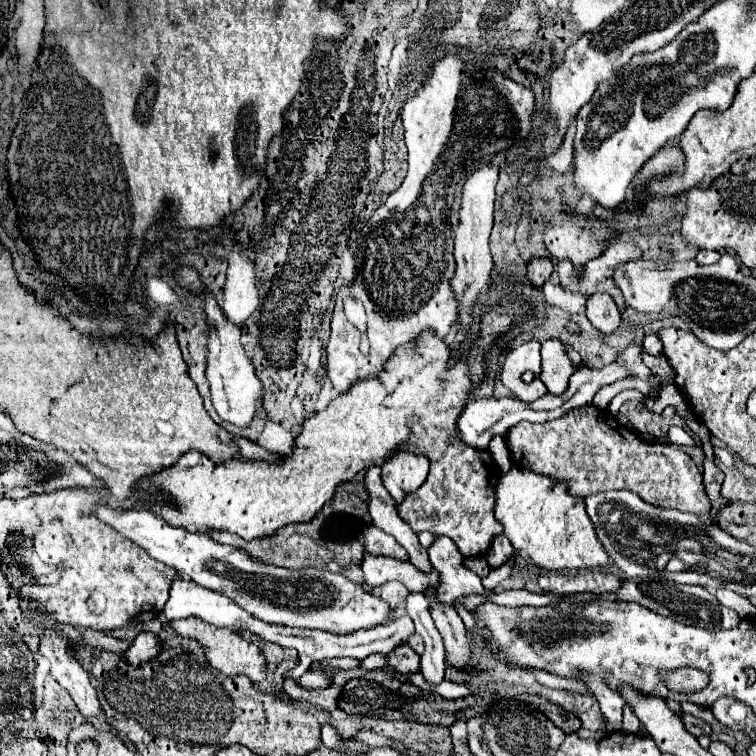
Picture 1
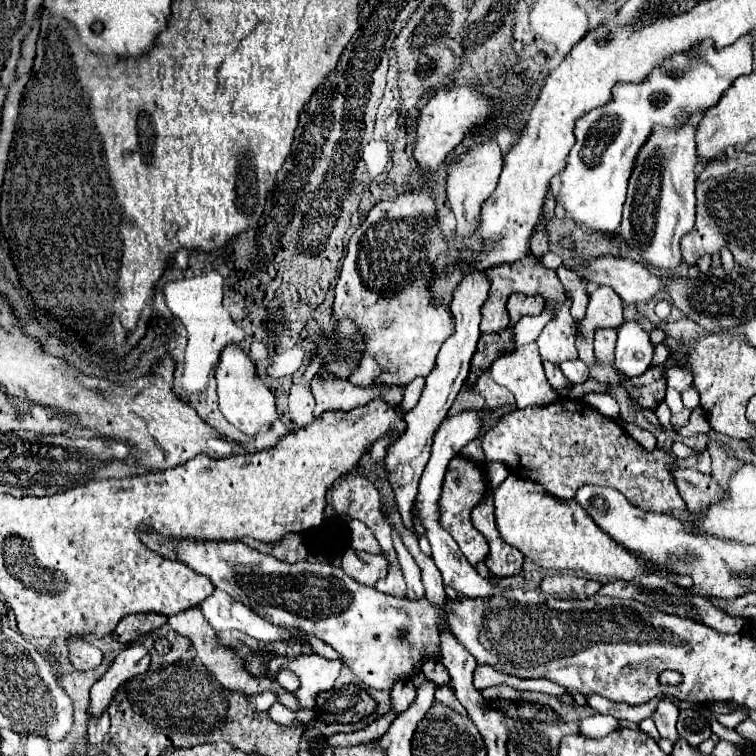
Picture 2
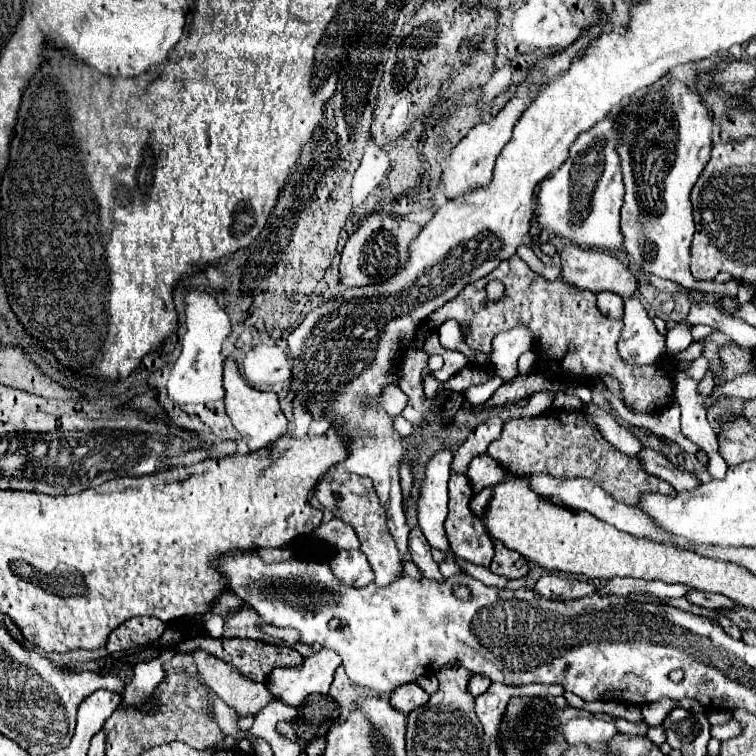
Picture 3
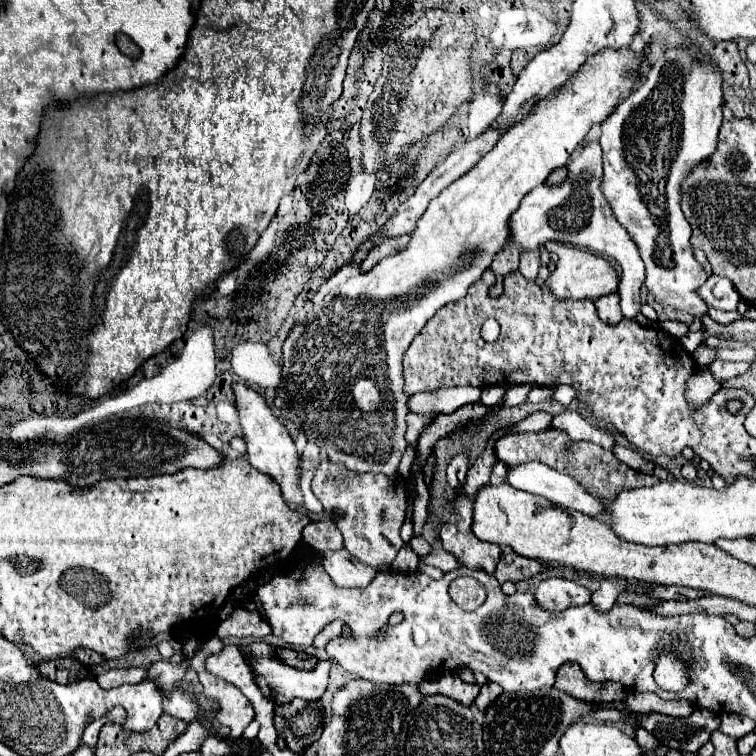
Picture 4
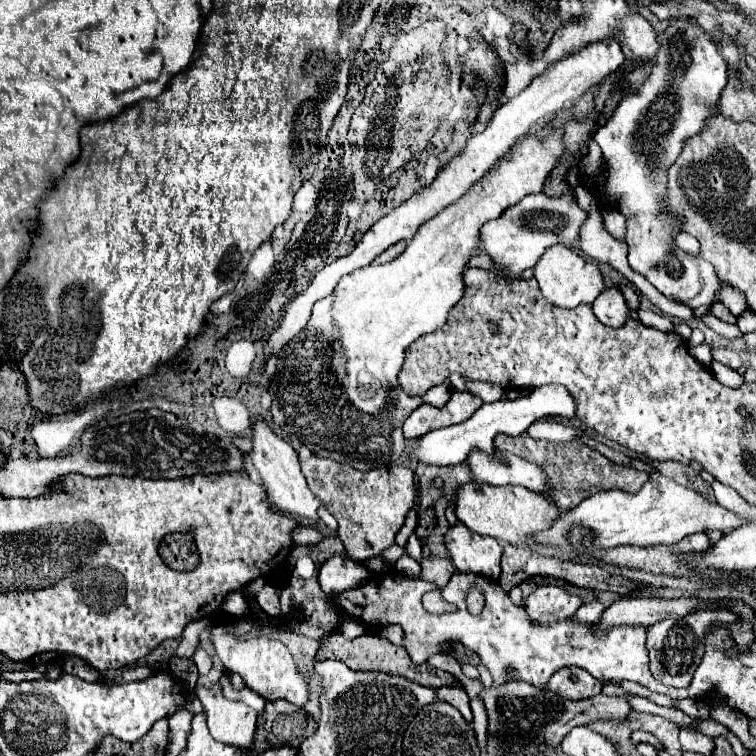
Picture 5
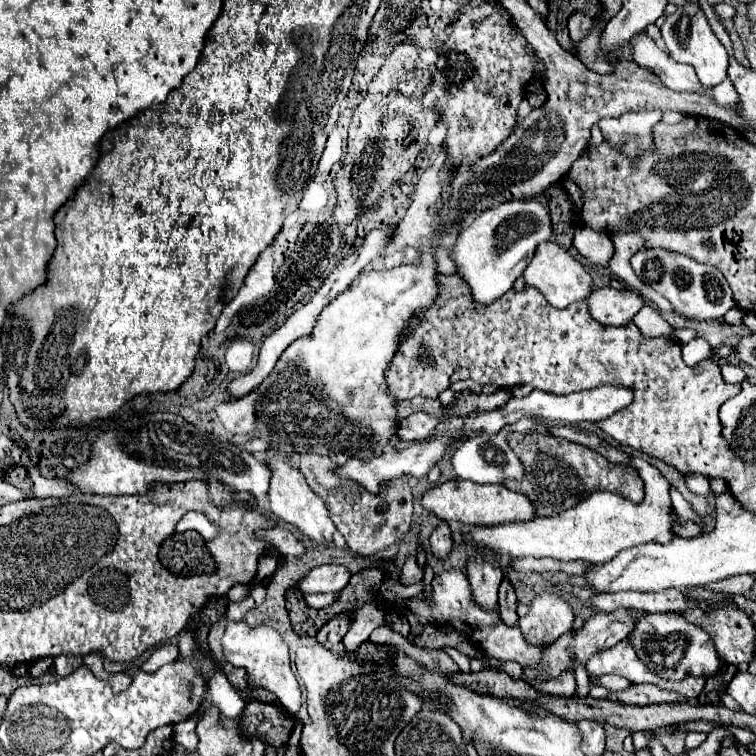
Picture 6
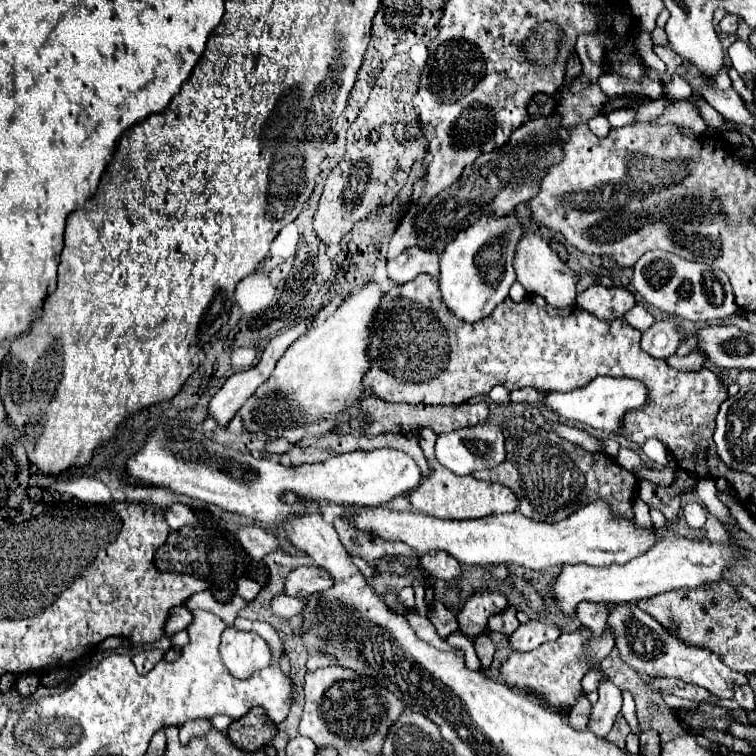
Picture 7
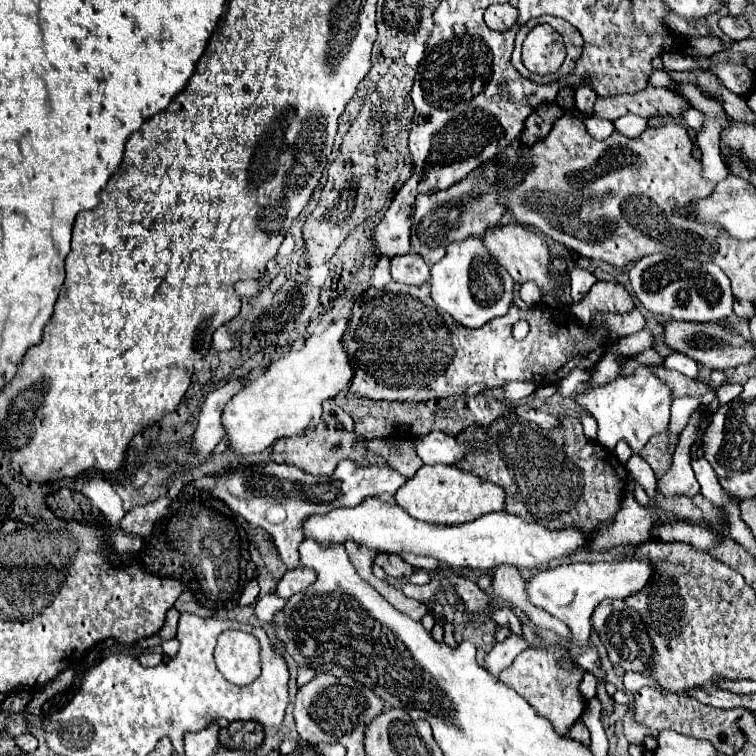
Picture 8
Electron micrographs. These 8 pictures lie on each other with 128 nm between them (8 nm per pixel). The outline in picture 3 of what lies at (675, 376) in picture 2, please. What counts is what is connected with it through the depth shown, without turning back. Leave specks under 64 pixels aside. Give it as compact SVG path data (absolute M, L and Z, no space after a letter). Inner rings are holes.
M700 356L698 360L694 360L694 362L684 370L684 374L686 374L688 378L692 378L692 380L702 380L704 374L708 372L708 368L710 368L710 362Z

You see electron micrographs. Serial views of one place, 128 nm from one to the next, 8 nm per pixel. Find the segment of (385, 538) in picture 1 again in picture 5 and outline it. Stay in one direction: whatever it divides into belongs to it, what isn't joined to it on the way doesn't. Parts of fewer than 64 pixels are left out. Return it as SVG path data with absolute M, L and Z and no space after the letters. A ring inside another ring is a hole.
M298 526L292 538L294 538L294 544L320 544L326 536L318 526Z

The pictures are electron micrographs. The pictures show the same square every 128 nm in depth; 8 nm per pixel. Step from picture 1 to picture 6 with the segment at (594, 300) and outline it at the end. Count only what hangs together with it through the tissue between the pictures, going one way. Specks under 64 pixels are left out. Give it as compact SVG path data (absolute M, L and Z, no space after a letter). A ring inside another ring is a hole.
M600 288L588 298L588 308L594 320L604 326L624 326L642 308L642 300L632 290Z

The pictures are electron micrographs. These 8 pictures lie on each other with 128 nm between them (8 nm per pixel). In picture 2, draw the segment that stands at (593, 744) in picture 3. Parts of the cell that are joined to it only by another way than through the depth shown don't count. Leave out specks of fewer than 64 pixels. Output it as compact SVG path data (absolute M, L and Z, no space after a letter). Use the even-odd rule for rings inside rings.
M594 714L584 720L580 720L580 734L588 738L602 738L618 728L618 720L614 716L604 716L604 714Z

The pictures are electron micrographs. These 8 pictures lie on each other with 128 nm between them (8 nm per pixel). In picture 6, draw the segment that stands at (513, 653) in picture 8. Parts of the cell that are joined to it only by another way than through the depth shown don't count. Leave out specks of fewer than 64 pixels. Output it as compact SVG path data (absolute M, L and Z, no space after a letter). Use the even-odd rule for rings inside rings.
M550 592L538 594L530 602L526 618L518 620L526 640L532 644L556 642L562 634L570 632L572 622L574 622L572 606L564 602L560 596Z

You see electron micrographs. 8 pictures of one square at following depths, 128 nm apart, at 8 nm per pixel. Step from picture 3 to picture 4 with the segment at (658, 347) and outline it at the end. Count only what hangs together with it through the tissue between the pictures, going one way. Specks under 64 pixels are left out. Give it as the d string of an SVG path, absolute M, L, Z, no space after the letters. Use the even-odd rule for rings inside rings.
M598 140L584 142L576 154L570 156L568 164L568 176L562 184L550 186L540 184L532 192L528 192L520 204L520 208L510 218L512 236L510 242L518 244L522 250L534 250L542 246L548 240L558 240L562 244L570 244L576 248L588 248L590 252L606 254L614 260L618 260L622 268L622 280L620 280L620 300L622 300L622 314L628 320L636 320L640 314L640 288L646 280L644 262L640 260L638 248L630 240L628 232L620 226L616 220L608 200L604 198L600 184L602 184L602 148ZM710 276L706 284L698 288L698 296L706 300L708 306L718 310L736 310L740 302L740 294L736 292L734 284L720 276Z

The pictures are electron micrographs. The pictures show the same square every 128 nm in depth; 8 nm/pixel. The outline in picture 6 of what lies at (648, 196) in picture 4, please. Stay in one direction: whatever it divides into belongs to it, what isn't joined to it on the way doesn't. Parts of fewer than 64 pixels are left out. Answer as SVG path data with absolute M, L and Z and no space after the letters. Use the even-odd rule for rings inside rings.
M686 4L686 6L678 8L678 12L674 12L666 18L666 22L662 24L660 30L662 30L662 40L666 42L666 48L668 48L668 54L672 56L672 60L690 64L696 70L698 80L704 88L714 88L726 80L726 70L728 70L726 48L716 38L704 12L698 6ZM662 110L628 112L618 118L604 118L598 122L604 142L624 152L630 160L636 160L642 152L654 150L652 130L662 120ZM640 250L632 256L632 268L646 286L662 294L672 304L672 308L686 318L716 320L736 306L724 274L714 266L698 264L690 256L670 250Z

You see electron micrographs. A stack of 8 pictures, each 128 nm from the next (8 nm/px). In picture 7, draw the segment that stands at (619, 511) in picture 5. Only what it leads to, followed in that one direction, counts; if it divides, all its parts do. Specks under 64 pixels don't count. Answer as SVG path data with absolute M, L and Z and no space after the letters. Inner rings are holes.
M672 468L666 470L644 470L644 480L656 484L656 486L668 486L674 480L674 472ZM594 500L560 522L534 522L520 512L494 514L478 520L440 520L418 512L388 508L346 508L352 526L374 532L388 540L400 540L418 552L444 550L456 556L460 564L500 564L510 562L530 570L546 570L564 564L626 564L656 544L654 528L640 528L634 520L612 514L606 500Z

